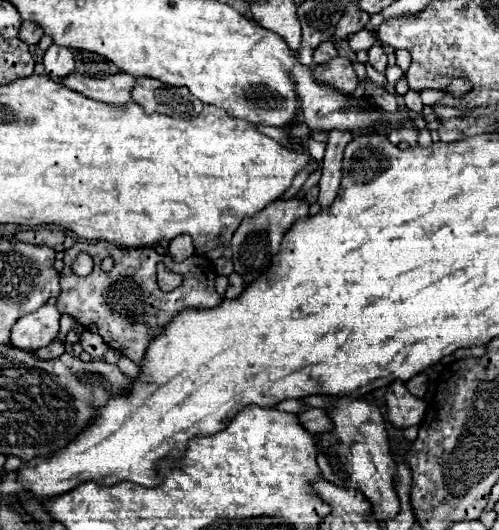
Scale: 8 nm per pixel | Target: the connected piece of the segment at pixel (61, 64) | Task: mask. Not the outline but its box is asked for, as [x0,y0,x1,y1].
[44,45,74,77]

